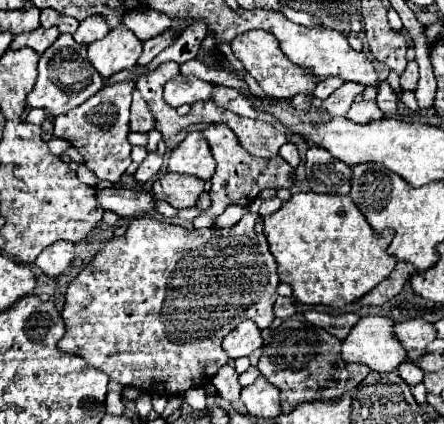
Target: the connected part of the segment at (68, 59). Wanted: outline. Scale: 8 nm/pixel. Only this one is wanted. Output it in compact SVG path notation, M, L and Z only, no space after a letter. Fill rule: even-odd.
M62 33L50 45L50 49L40 55L38 79L32 93L28 93L28 105L44 109L48 115L60 115L82 105L102 87L104 87L104 79L100 77L100 73L96 73L96 69L92 69L92 65L88 65L86 45L80 45L74 41L72 35Z

